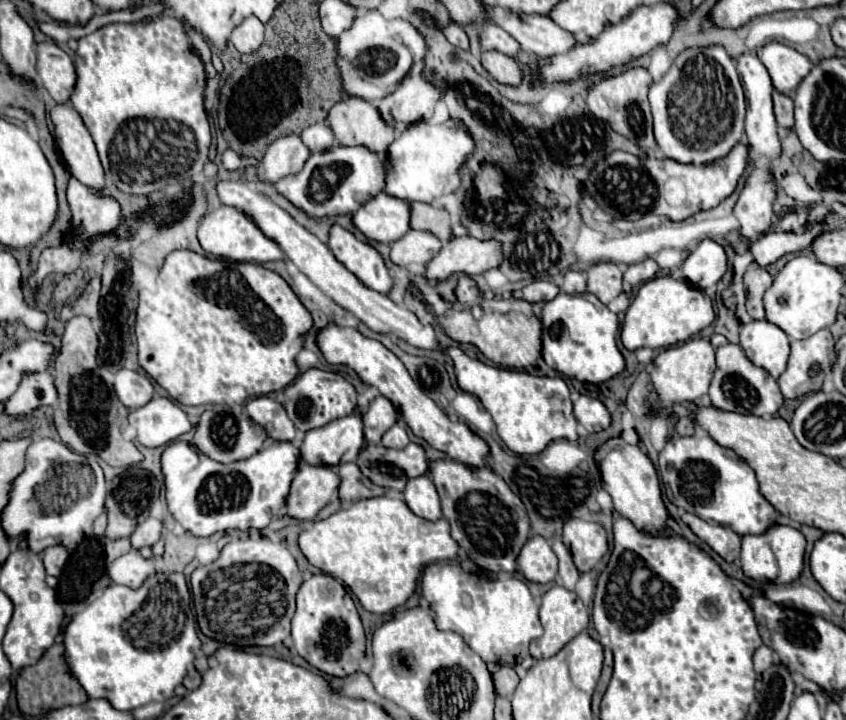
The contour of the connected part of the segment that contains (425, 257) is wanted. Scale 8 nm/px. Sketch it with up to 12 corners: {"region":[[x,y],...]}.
{"region":[[409,230],[391,244],[397,266],[425,264],[441,250],[433,234]]}

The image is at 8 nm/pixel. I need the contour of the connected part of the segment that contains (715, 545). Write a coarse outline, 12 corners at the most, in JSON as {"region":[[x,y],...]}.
{"region":[[681,512],[681,520],[725,562],[739,558],[741,538],[731,528]]}

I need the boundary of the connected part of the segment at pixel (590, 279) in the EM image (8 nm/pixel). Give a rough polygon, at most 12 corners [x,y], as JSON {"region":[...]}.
{"region":[[615,264],[587,270],[587,292],[609,304],[623,292]]}

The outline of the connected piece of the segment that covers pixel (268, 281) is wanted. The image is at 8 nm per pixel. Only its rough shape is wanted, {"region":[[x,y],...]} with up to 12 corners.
{"region":[[277,272],[132,274],[137,362],[183,406],[283,390],[313,320]]}

